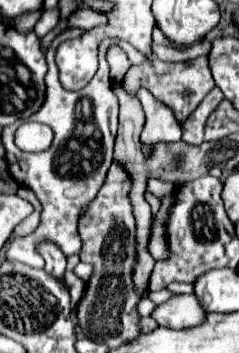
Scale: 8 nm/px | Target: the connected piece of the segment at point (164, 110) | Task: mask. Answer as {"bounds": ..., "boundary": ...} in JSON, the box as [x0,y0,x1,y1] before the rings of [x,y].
{"bounds":[138,89,180,145],"boundary":[[[146,89],[138,91],[138,99],[146,113],[142,143],[150,145],[156,141],[180,141],[180,123],[174,119],[168,107],[156,101]]]}

